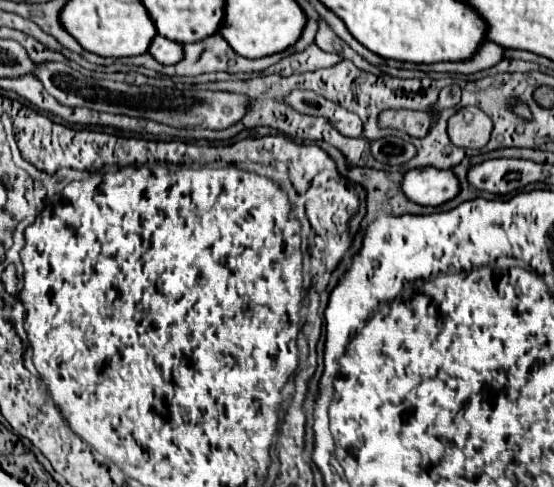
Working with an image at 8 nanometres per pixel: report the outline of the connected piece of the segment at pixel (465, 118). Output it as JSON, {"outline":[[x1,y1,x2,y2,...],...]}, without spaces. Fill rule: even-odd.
{"outline":[[461,107,449,119,447,133,457,147,483,149,491,137,491,119,477,107]]}

